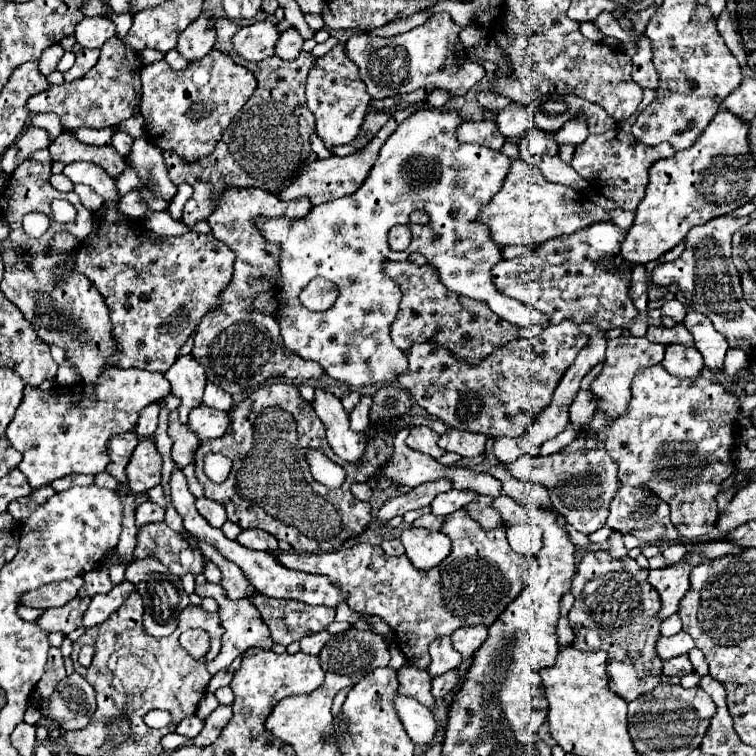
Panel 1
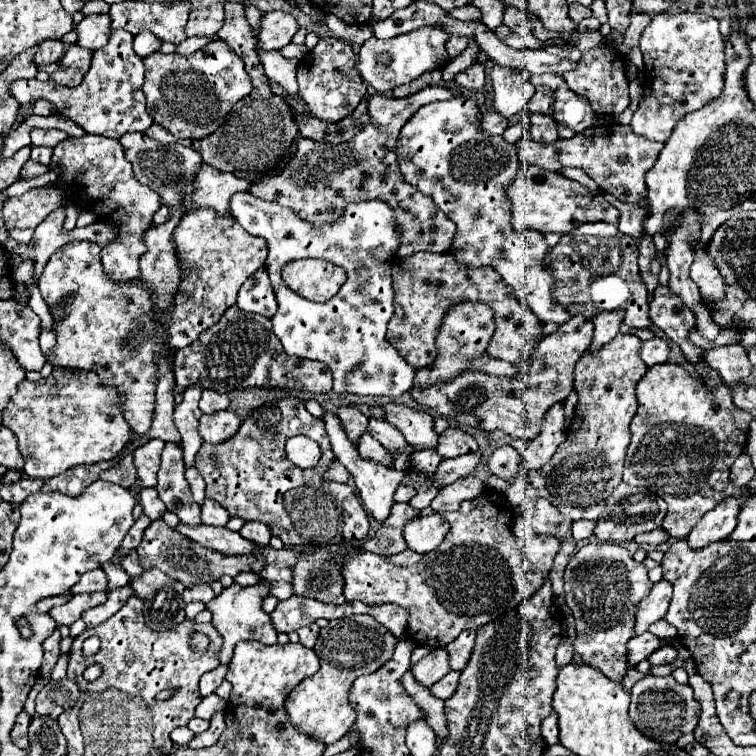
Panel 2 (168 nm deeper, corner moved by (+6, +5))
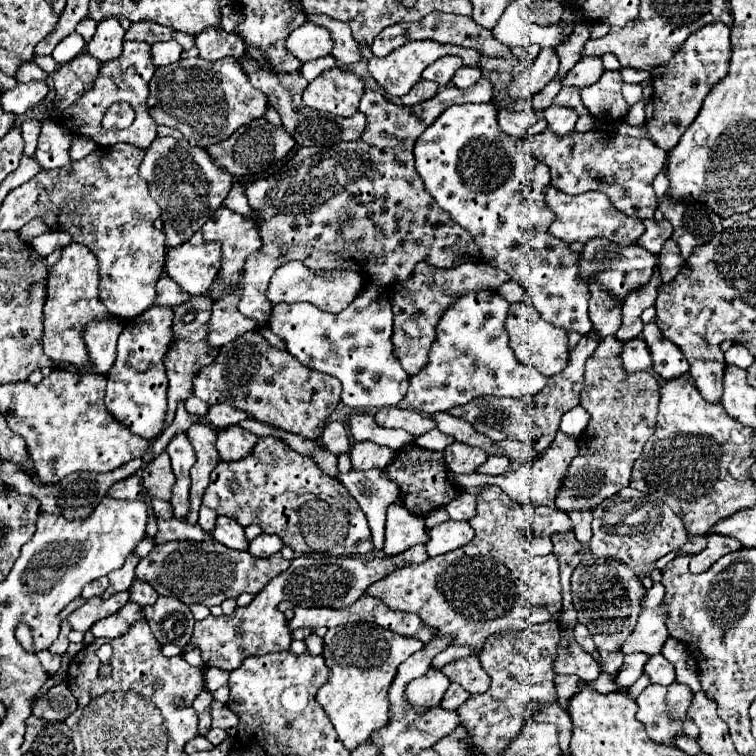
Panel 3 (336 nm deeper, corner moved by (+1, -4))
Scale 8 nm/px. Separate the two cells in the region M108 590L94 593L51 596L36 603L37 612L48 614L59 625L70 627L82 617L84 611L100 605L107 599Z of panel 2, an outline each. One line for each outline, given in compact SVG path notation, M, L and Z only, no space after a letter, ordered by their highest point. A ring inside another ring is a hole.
M108 590L94 593L72 594L64 604L52 607L49 614L59 625L70 627L82 617L84 611L100 605L107 599Z
M67 594L67 596L51 596L49 598L43 598L36 603L37 612L40 614L49 614L52 607L64 604L72 594Z

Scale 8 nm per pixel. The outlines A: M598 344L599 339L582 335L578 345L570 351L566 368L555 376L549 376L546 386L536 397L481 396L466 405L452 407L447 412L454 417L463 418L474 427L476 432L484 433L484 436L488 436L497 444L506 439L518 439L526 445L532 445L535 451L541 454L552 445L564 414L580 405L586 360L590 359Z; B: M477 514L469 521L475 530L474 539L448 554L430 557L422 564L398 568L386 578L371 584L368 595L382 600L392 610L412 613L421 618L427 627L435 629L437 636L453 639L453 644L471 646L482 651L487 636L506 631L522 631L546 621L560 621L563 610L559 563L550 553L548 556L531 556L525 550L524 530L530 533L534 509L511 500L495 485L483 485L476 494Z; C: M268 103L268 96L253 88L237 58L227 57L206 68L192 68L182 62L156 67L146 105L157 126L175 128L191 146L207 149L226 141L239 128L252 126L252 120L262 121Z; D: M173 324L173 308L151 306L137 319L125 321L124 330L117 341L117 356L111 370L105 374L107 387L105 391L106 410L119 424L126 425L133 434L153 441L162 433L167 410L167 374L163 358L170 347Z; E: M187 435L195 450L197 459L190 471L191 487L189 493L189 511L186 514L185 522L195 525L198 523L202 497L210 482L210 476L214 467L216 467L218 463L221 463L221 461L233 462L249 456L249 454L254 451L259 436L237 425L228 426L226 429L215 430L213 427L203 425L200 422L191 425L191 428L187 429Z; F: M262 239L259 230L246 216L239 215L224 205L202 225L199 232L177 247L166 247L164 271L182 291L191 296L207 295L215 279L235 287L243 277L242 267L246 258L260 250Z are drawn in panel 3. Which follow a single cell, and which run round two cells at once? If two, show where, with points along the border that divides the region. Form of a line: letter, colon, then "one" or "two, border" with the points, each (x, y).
A: one
B: one
C: one
D: one
E: two, border (218, 430), (216, 433), (216, 449), (221, 460)
F: two, border (201, 231), (206, 239), (215, 240), (220, 245), (221, 259), (216, 278)

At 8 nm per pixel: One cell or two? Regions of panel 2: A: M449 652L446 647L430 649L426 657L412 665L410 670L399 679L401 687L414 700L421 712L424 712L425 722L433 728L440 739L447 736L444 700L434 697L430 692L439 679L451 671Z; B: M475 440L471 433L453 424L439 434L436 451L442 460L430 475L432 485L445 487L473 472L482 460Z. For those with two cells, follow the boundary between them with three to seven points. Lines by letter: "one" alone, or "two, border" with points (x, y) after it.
A: two, border (411, 670), (413, 677), (429, 688)
B: two, border (477, 452), (468, 452), (459, 456), (442, 459)

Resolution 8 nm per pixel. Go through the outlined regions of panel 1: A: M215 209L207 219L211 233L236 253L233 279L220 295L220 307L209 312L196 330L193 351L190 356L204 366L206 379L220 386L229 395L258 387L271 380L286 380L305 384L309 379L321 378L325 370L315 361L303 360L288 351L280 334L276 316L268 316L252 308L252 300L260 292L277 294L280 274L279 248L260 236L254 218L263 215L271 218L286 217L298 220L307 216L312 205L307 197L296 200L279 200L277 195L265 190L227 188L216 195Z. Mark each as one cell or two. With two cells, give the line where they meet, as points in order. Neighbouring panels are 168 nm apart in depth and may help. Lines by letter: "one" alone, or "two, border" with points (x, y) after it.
A: one

